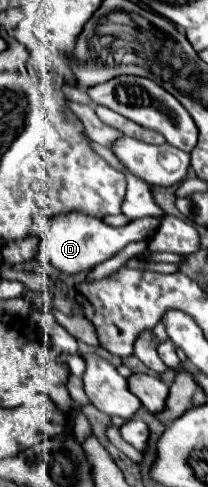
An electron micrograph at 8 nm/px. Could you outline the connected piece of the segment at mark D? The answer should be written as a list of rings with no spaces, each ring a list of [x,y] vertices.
[[[72,212],[72,216],[56,216],[56,220],[52,220],[50,234],[42,240],[42,250],[50,256],[50,262],[56,270],[72,276],[72,274],[90,270],[96,264],[116,256],[124,246],[128,246],[132,242],[152,240],[152,236],[160,228],[160,224],[162,224],[160,216],[146,216],[146,218],[130,220],[128,224],[116,228],[116,226],[104,224],[102,220]]]

